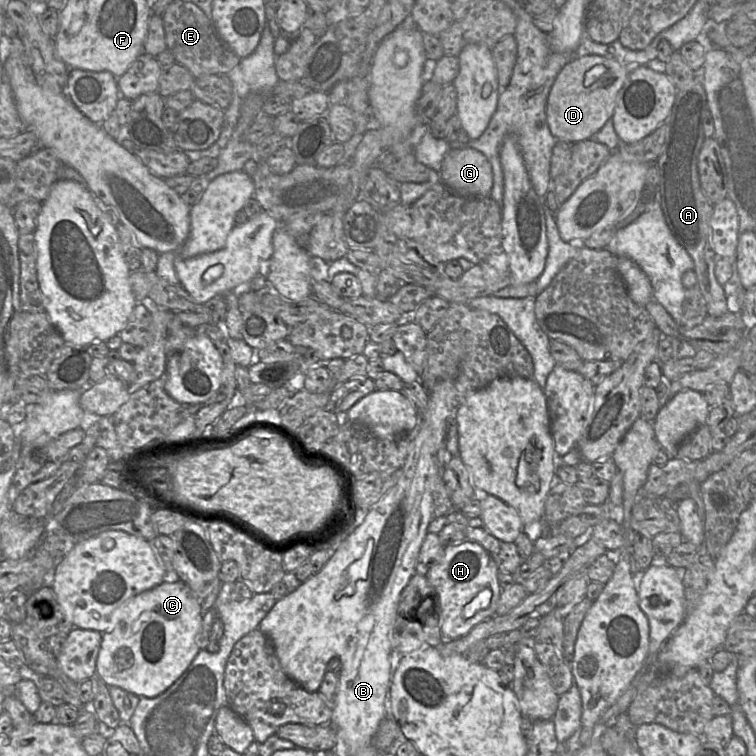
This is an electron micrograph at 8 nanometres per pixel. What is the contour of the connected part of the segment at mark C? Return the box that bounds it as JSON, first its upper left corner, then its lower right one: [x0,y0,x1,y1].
[95,580,202,698]

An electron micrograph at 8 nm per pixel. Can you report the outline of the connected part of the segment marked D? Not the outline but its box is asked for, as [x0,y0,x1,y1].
[546,55,629,144]

